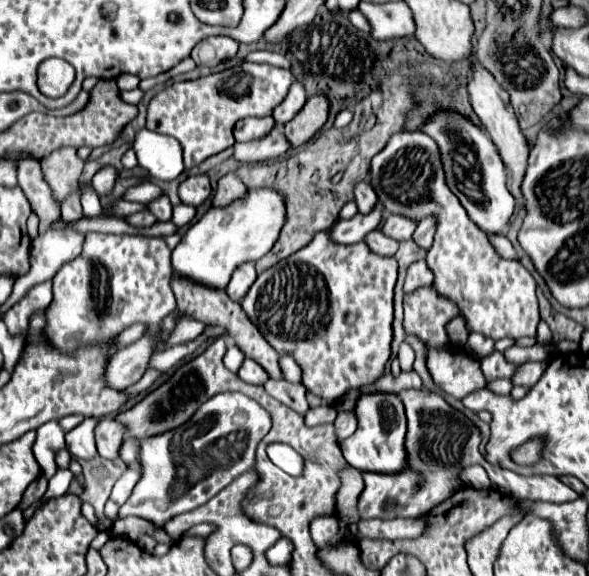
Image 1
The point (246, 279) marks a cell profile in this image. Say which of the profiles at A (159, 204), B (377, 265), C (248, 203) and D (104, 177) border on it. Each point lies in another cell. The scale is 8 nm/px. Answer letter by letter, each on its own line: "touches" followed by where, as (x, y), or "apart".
A: apart
B: touches (249, 288)
C: touches (234, 271)
D: apart

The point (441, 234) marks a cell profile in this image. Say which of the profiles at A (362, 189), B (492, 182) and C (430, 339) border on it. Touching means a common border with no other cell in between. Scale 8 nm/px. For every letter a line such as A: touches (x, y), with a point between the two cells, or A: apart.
A: touches (373, 190)
B: touches (448, 185)
C: touches (445, 299)

